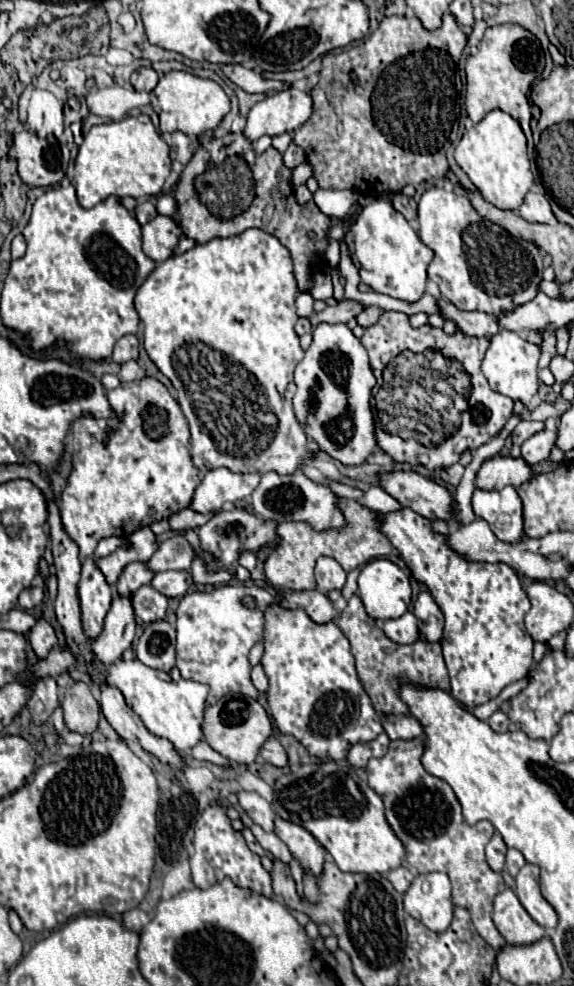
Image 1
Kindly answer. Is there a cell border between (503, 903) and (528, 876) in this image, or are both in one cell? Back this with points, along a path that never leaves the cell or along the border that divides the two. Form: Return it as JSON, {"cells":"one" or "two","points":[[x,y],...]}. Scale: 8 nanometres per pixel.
{"cells":"two","points":[[513,886],[516,896],[520,899],[526,912],[547,931]]}

